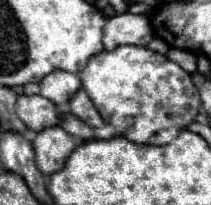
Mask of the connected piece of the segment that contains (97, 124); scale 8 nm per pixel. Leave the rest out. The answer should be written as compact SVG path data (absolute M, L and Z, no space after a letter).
M81 88L75 96L73 96L73 100L69 102L69 110L71 110L71 114L75 114L77 118L81 118L83 122L87 122L89 126L93 126L93 128L101 128L105 122L103 122L103 118L99 116L99 112L95 110L95 106L93 106L93 102L89 100L89 96L87 96L87 92Z

